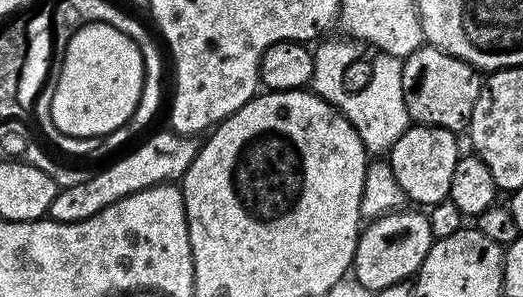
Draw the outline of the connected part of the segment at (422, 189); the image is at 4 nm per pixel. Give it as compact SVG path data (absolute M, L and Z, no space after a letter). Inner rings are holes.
M411 123L410 127L404 130L396 146L390 148L388 159L396 173L396 182L400 182L400 190L407 201L415 200L418 203L415 205L418 206L433 206L449 197L452 170L456 170L456 162L460 158L458 140L455 133L427 124Z

